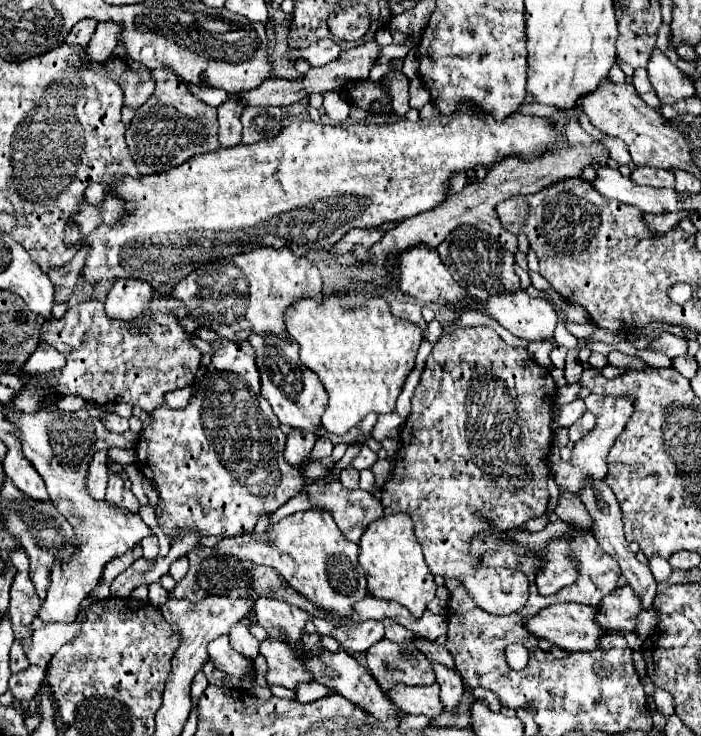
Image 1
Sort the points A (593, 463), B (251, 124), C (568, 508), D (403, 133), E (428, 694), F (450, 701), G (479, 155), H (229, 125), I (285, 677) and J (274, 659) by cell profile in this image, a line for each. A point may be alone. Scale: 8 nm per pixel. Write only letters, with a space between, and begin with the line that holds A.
A
B
C
D G
E
F
H
I J

